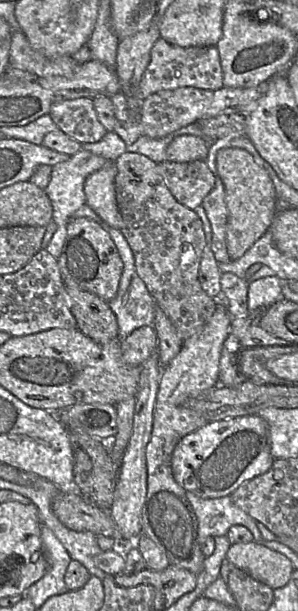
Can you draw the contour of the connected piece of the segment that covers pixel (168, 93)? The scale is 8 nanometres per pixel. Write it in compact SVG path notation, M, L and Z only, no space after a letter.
M266 80L255 87L232 88L223 86L217 90L180 87L153 93L142 101L140 108L143 135L151 138L163 138L204 118L232 113L247 114L266 93L269 83L270 80Z

